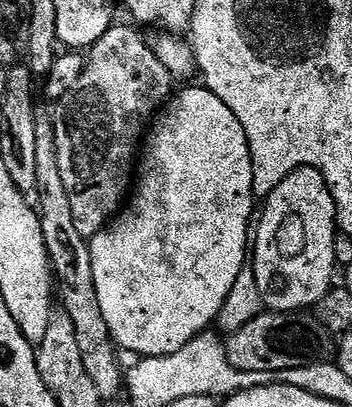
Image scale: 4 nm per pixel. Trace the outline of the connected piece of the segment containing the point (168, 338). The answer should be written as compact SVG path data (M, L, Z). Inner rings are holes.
M198 85L198 87L185 87L180 91L181 88L161 108L144 136L143 146L139 151L139 166L135 171L136 187L131 198L121 208L110 226L104 227L95 238L88 240L91 273L95 273L95 293L99 293L99 305L103 309L103 317L107 320L107 329L111 329L114 344L122 352L130 351L133 357L170 355L183 349L187 341L191 341L202 331L210 330L221 311L223 301L227 301L227 293L231 293L231 285L235 285L235 277L239 277L239 273L247 265L247 256L251 251L249 218L253 215L253 202L255 202L253 162L249 152L249 142L243 133L243 125L239 125L235 113L231 113L231 109L227 109L227 105L223 105L223 101L219 101L219 97L215 97L215 93L211 93L208 87Z

